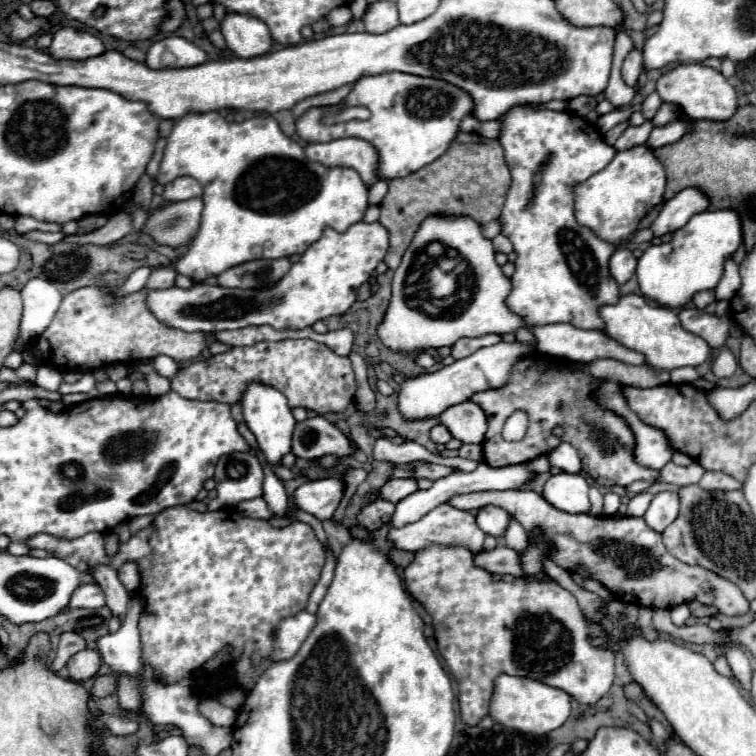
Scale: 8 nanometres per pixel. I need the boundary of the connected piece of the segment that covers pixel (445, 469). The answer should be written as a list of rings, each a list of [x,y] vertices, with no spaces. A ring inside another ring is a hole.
[[[419,462],[415,468],[413,468],[413,478],[419,480],[419,478],[427,478],[427,480],[439,480],[447,474],[451,474],[453,470],[449,466],[439,466],[439,464],[429,464],[429,462]]]

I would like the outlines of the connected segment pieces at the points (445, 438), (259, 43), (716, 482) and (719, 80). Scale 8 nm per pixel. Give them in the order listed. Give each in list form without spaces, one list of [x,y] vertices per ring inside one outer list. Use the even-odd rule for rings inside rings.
[[[437,424],[437,426],[433,426],[431,428],[431,432],[429,432],[429,436],[431,436],[431,440],[433,442],[437,442],[437,444],[445,444],[445,442],[449,442],[453,436],[449,434],[449,430],[443,426],[443,424]]]
[[[227,12],[221,20],[221,34],[225,36],[227,48],[239,58],[261,56],[273,46],[267,24],[255,16]]]
[[[705,472],[699,486],[703,490],[739,490],[741,482],[725,472]]]
[[[681,64],[675,70],[667,72],[657,82],[657,94],[663,102],[673,102],[683,108],[689,118],[695,120],[729,120],[737,112],[737,92],[733,82],[727,80],[721,72],[705,66],[705,64]]]

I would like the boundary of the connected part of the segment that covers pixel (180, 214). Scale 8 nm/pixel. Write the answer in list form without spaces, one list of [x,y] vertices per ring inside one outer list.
[[[201,198],[167,202],[147,216],[147,222],[139,232],[151,236],[155,244],[169,246],[173,250],[189,246],[197,236],[197,228],[201,224],[201,210]]]

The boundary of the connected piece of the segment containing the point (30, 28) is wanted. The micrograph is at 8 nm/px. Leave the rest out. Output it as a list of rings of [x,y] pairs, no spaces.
[[[13,14],[9,22],[13,26],[11,38],[15,42],[21,42],[21,40],[25,40],[25,38],[29,38],[29,36],[33,36],[49,26],[49,20],[45,20],[45,18],[35,17],[35,20],[23,20],[19,14]]]

